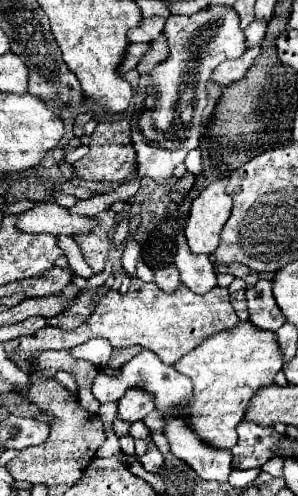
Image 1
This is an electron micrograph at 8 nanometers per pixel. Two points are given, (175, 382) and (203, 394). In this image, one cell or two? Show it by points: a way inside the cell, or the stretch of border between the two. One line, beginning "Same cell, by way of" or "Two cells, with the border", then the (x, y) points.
Two cells, with the border (174, 365), (178, 372), (185, 374), (193, 382), (193, 398), (189, 403), (186, 413), (187, 419), (191, 421), (192, 428), (196, 433)

